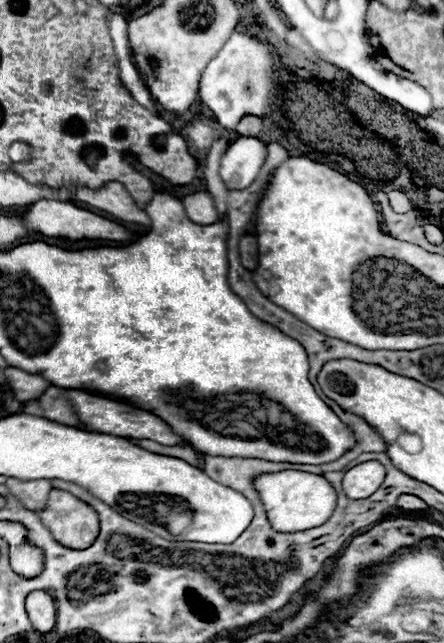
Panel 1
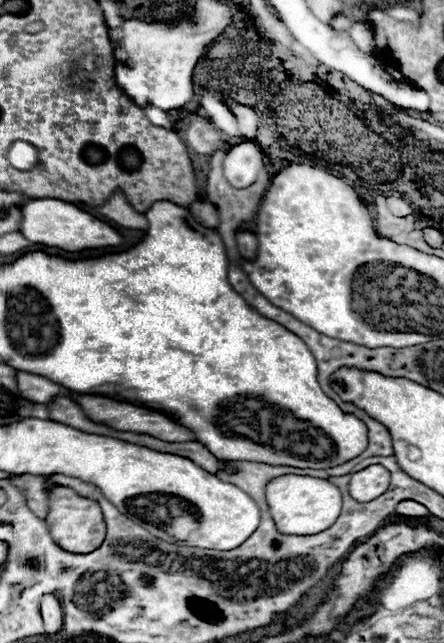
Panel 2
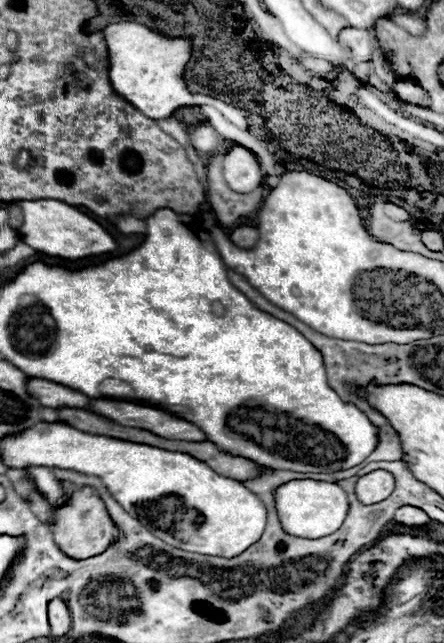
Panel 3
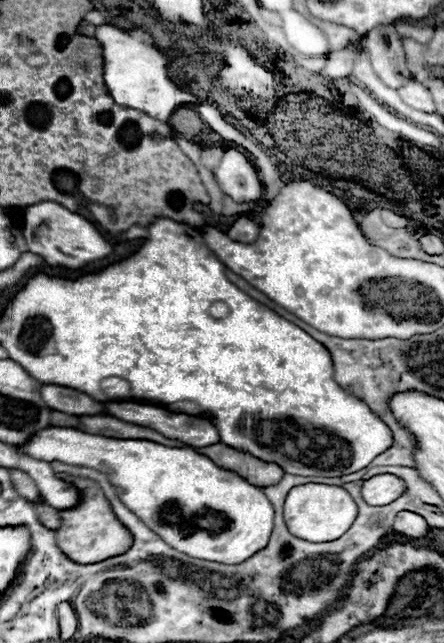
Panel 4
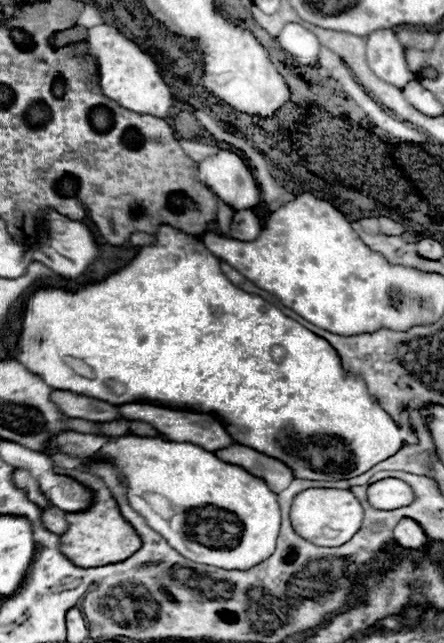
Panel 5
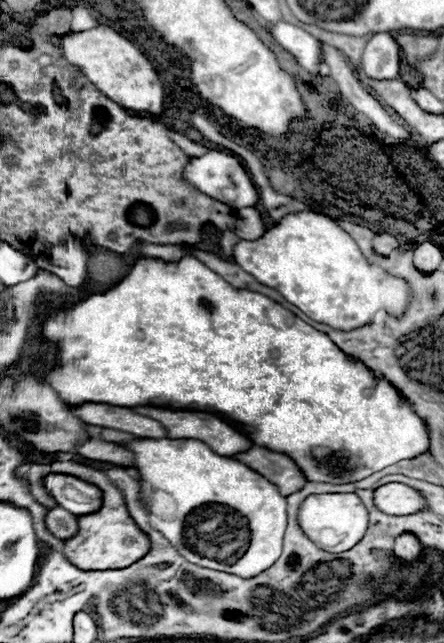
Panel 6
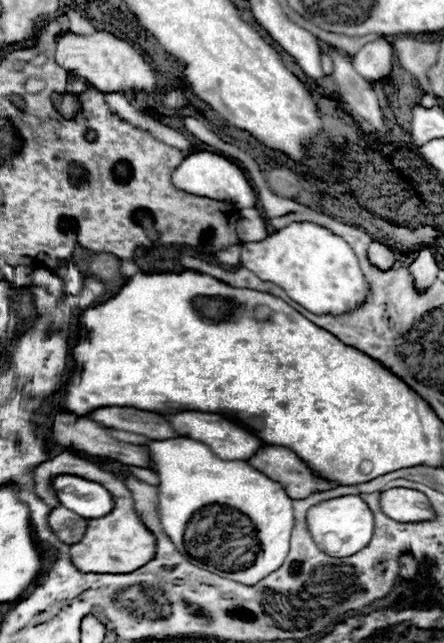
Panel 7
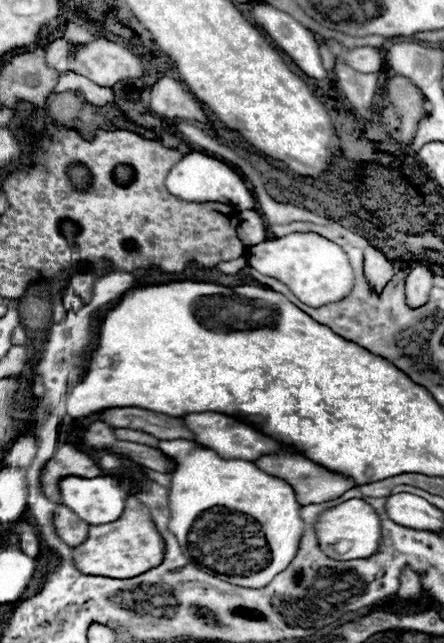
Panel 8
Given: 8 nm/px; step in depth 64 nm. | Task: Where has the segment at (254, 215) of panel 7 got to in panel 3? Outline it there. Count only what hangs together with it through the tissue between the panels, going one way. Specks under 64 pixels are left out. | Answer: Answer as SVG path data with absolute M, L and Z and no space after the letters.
M240 226L230 232L230 240L240 248L254 248L254 244L258 240L258 230L250 228L250 226Z

